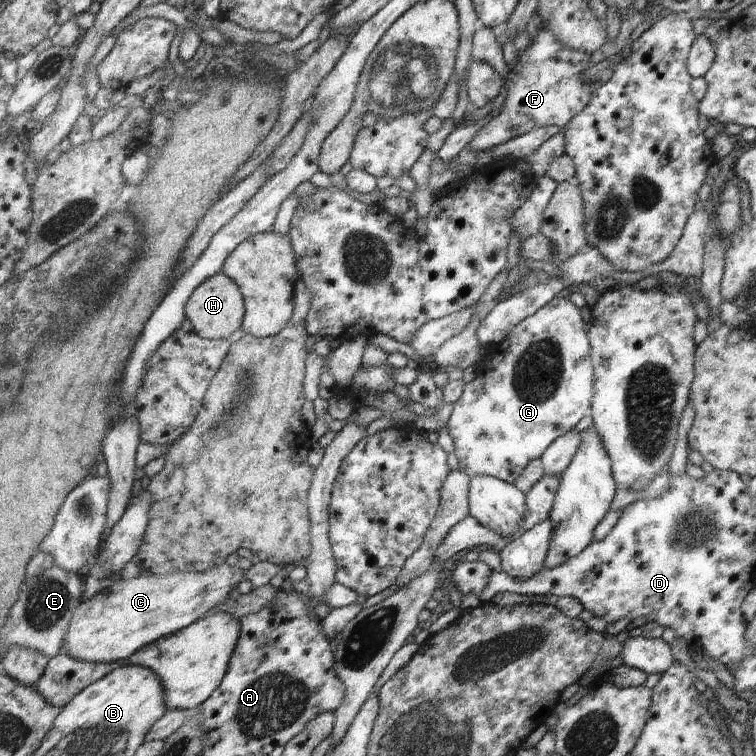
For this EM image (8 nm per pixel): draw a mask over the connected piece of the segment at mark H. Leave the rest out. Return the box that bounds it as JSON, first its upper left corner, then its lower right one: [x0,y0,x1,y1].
[185,271,245,341]

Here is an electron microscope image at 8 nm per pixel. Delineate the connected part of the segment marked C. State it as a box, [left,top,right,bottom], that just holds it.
[65,564,245,663]

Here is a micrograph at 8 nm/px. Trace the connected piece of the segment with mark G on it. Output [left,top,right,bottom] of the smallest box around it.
[447,297,595,484]

